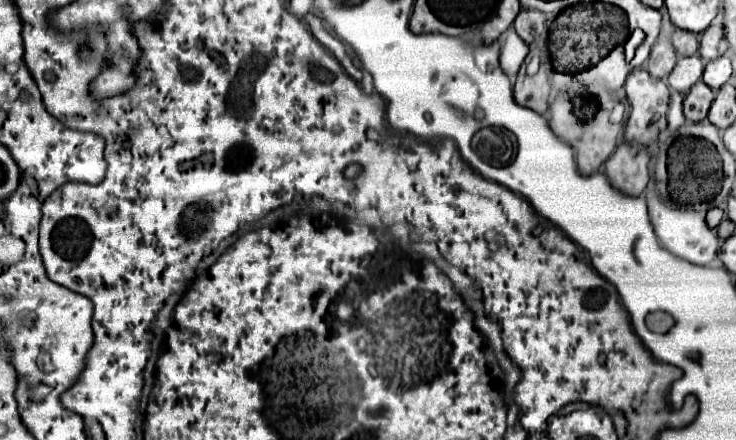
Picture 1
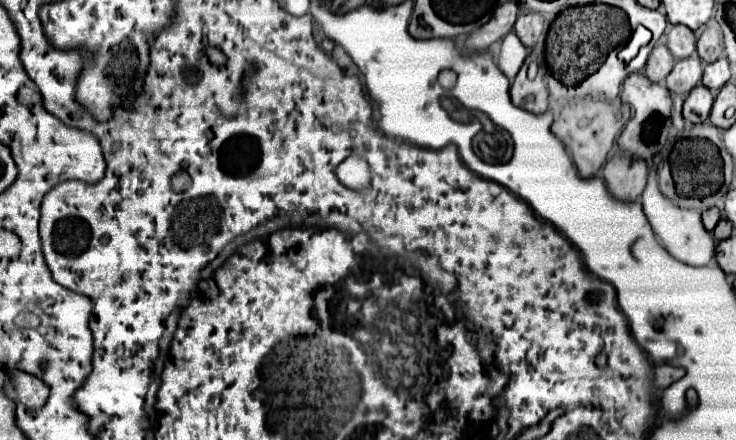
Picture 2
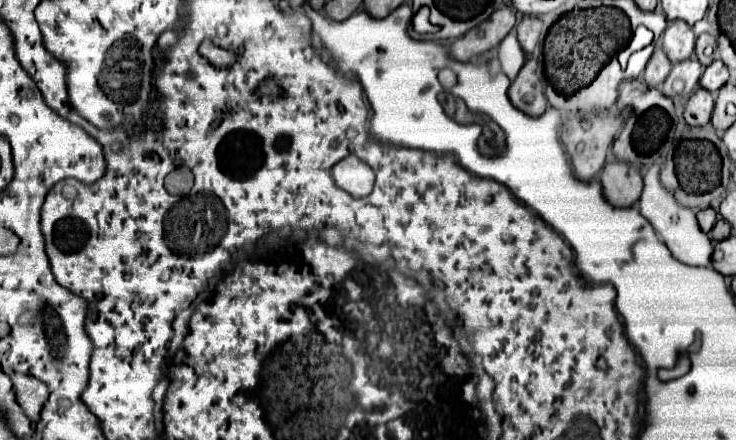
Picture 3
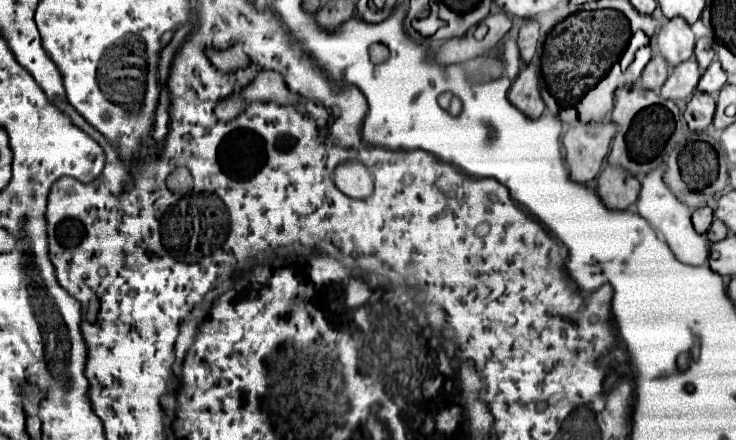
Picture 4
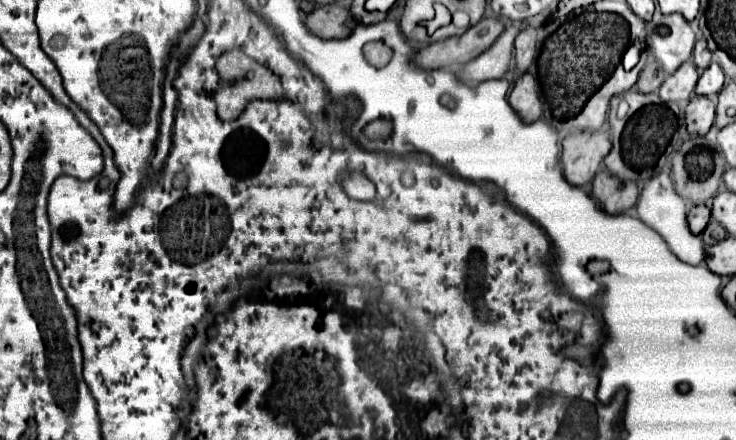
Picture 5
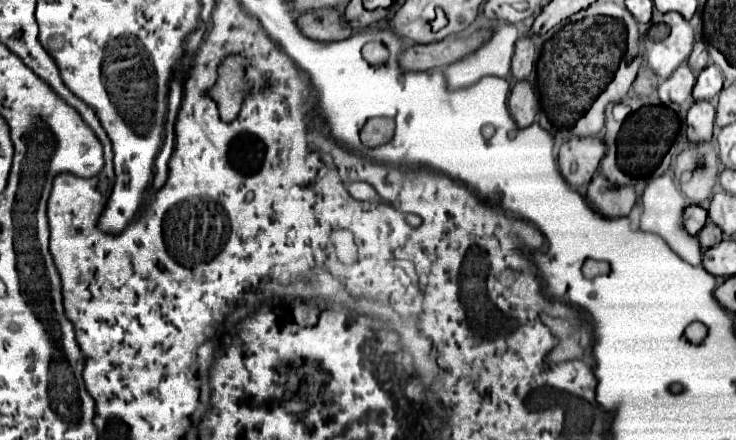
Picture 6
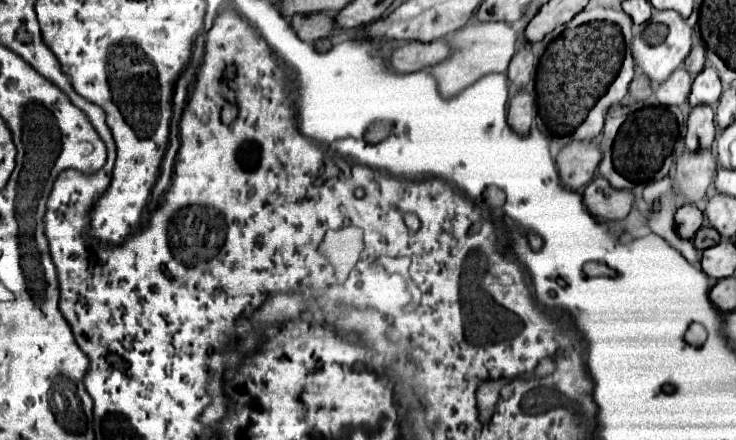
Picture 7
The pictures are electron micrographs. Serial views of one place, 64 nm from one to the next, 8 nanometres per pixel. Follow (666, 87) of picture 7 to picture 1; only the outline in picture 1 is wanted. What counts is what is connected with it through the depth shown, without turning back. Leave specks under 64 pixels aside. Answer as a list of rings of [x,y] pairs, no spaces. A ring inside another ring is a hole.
[[[698,54],[680,58],[668,76],[668,84],[670,88],[686,94],[698,80],[702,80],[702,72],[704,72],[704,60]]]

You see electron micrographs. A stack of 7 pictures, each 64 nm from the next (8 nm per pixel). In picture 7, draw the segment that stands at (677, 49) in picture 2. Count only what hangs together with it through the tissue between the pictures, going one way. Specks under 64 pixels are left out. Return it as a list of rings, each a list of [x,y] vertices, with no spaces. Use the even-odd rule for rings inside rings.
[[[652,10],[650,22],[636,26],[636,36],[634,36],[634,44],[632,44],[636,66],[642,68],[642,72],[652,82],[662,84],[690,54],[690,34],[692,34],[690,26],[686,24],[686,20],[678,12]]]

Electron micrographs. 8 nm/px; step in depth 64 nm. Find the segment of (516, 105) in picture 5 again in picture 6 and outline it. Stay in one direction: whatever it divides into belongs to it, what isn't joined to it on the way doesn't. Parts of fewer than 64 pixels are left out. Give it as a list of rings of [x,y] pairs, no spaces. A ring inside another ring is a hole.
[[[520,80],[514,84],[508,98],[508,106],[512,118],[520,128],[526,128],[536,120],[536,114],[540,110],[540,100],[528,80]]]

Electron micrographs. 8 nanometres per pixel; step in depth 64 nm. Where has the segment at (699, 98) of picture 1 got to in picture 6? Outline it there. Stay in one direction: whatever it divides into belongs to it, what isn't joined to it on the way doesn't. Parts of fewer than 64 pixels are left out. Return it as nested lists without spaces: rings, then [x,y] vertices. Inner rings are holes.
[[[698,100],[688,110],[688,138],[690,142],[704,142],[712,138],[714,104],[710,100]]]

